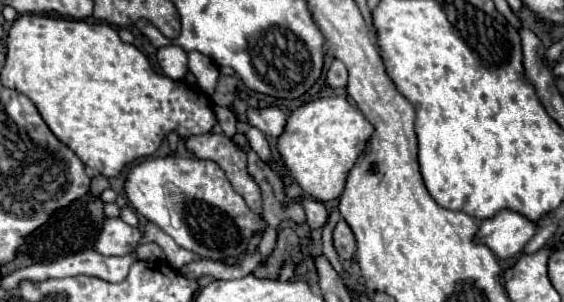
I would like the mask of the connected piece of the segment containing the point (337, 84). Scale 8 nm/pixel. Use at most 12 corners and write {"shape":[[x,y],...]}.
{"shape":[[333,61],[325,85],[343,89],[347,69],[341,61]]}

